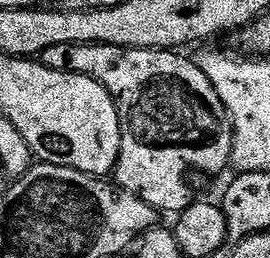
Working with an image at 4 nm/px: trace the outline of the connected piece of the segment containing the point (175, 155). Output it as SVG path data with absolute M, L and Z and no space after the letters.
M78 43L77 45L52 45L45 49L41 61L46 67L58 71L76 71L95 79L113 97L121 125L121 149L119 160L115 162L114 182L123 191L141 197L156 212L183 211L193 202L191 187L187 184L190 171L204 171L207 175L219 175L231 167L233 137L235 130L231 118L227 116L217 89L201 73L194 58L186 59L186 54L171 49L154 47L118 47L100 43Z

